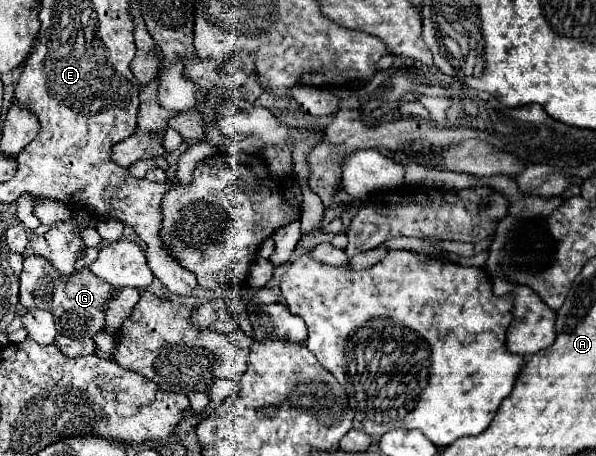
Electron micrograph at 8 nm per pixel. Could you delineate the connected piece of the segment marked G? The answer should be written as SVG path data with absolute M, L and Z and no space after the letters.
M38 255L24 259L24 269L19 277L19 303L27 308L41 307L50 312L56 323L64 315L64 335L62 335L62 355L80 357L96 351L94 335L106 329L106 305L112 301L112 293L116 291L112 285L106 285L100 277L94 277L92 271L74 271L70 277L64 277L54 269L54 265Z

